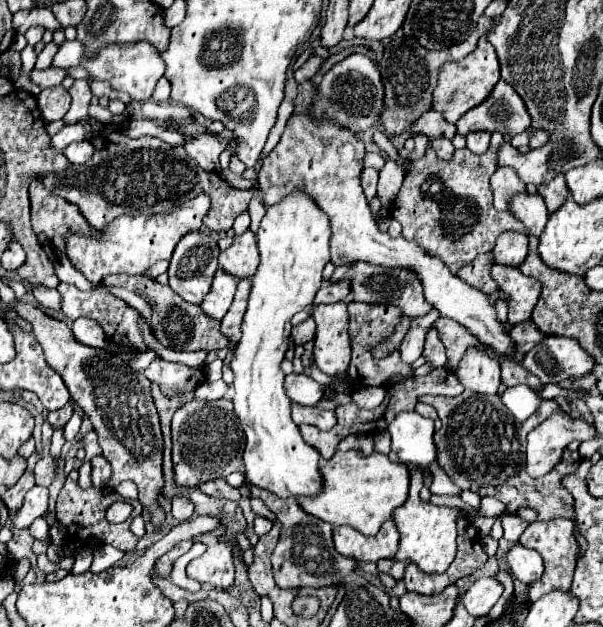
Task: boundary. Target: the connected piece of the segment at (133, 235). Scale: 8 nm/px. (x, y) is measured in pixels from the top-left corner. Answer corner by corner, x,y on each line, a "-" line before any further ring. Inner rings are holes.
199,194
169,214
123,214
115,218
111,226
103,226
103,230
99,230
99,236
83,236
75,232
69,234
65,238
65,254
71,260
73,268
79,270
93,286
99,286
101,280
109,274
141,274
157,260
169,260
177,242
187,232
201,228
201,222
209,208
211,200
207,198
207,194

